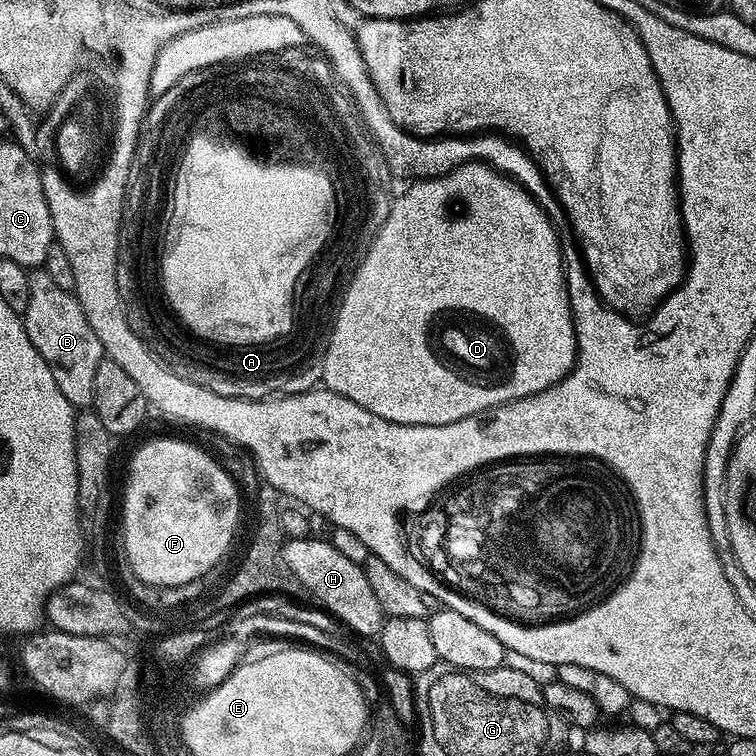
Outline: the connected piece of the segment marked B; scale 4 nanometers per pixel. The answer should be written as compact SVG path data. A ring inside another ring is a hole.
M43 270L29 271L30 302L26 302L26 310L22 314L24 329L34 342L34 350L46 358L46 366L50 366L50 374L54 374L54 382L58 382L58 390L77 410L92 408L94 398L94 374L98 374L98 366L106 357L102 342L98 342L98 334L90 330L90 322L86 322L86 314L82 314L82 306L76 301L73 293L62 290Z

